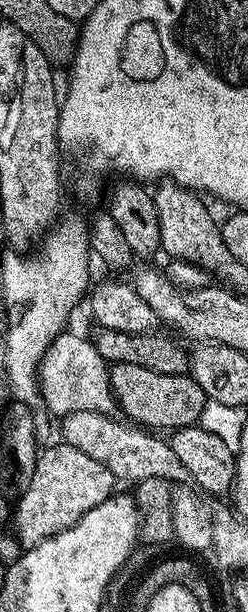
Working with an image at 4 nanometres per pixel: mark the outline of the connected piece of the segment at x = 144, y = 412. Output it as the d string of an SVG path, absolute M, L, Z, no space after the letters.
M116 362L110 367L111 393L114 394L118 409L128 414L140 427L155 432L174 432L185 426L194 426L200 421L208 399L190 373L161 375L149 368L136 364Z

